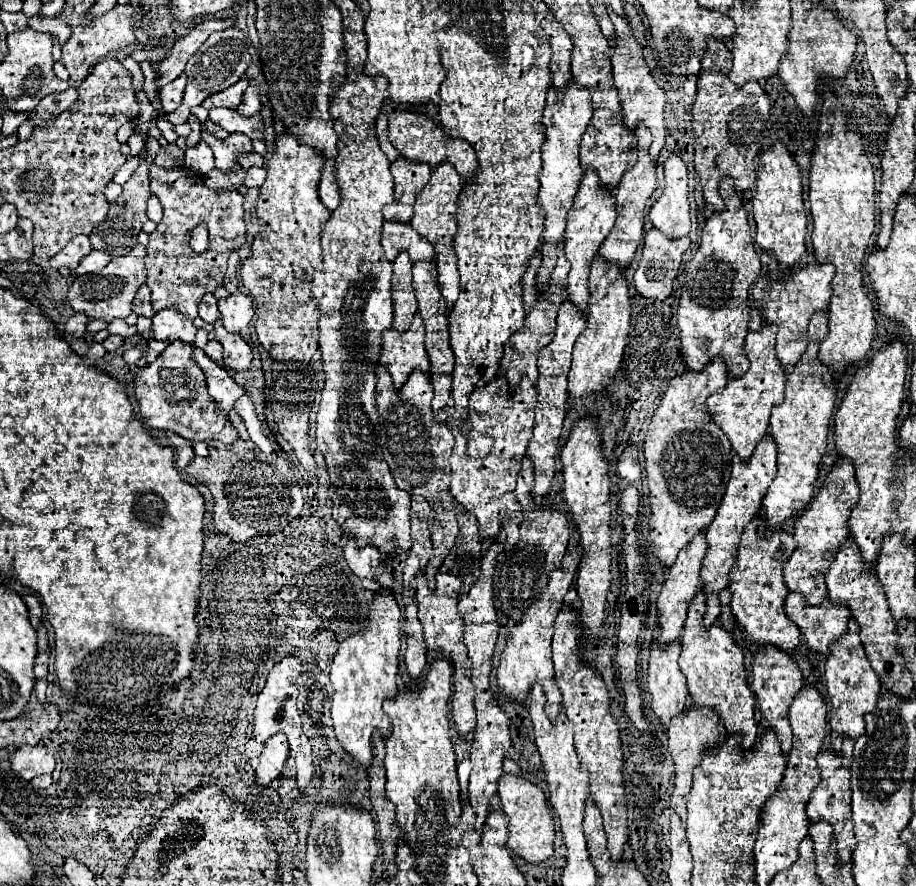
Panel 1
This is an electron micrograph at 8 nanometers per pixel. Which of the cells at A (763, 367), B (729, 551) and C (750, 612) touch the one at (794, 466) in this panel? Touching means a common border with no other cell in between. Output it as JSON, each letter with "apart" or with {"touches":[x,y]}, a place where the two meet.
{"A":{"touches":[777,403]},"B":{"touches":[776,470]},"C":{"touches":[761,518]}}

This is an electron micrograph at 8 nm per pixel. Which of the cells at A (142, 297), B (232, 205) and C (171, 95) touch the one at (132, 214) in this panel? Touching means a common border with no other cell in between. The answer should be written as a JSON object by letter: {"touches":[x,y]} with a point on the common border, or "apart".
{"A":"apart","B":{"touches":[149,180]},"C":"apart"}

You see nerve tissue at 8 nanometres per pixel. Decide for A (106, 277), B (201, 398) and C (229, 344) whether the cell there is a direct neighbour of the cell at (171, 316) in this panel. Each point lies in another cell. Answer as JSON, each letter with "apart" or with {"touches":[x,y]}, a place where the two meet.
{"A":"apart","B":{"touches":[181,340]},"C":"apart"}

